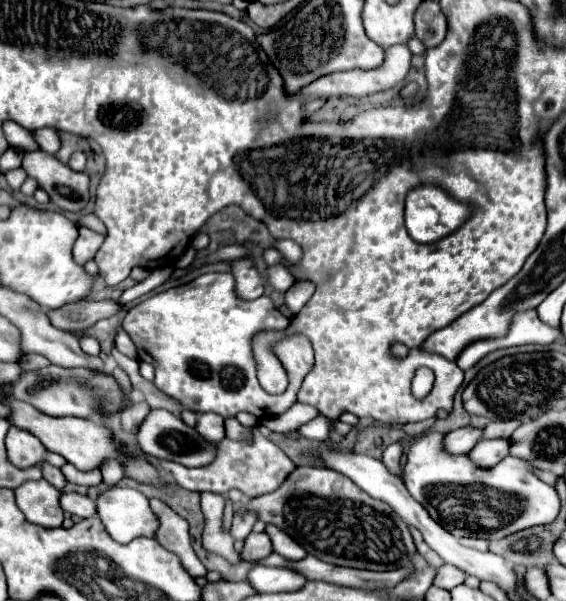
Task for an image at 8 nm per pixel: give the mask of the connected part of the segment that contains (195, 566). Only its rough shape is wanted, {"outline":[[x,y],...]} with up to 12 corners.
{"outline":[[158,498],[150,506],[162,524],[154,538],[180,558],[194,578],[206,576],[188,522]]}

